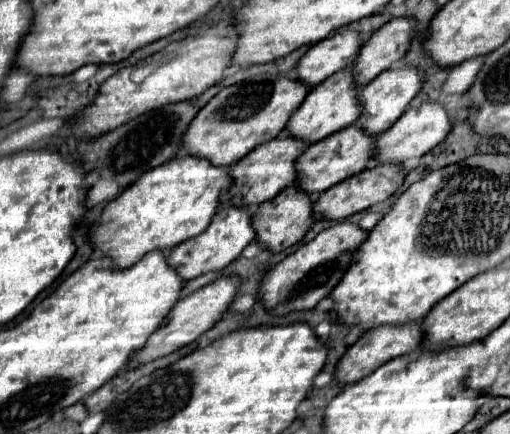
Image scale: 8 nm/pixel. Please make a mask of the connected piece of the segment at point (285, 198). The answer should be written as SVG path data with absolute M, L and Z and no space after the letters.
M292 184L290 188L284 188L276 198L260 204L260 208L256 210L256 218L254 218L256 240L266 244L272 252L280 252L296 242L300 242L304 238L304 234L316 222L316 216L314 216L316 198L318 198L318 194L308 194L300 186Z

